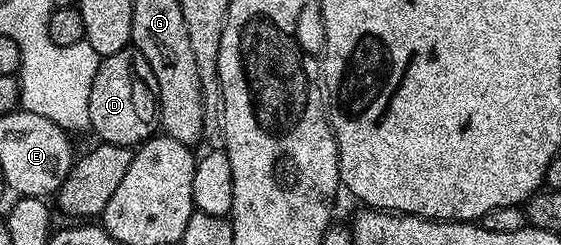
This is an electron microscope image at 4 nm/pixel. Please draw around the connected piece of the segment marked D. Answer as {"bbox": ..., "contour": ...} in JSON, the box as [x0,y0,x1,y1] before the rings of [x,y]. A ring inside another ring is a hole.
{"bbox":[89,47,159,146],"contour":[[[136,47],[115,51],[115,55],[101,58],[95,83],[91,83],[89,123],[107,145],[140,146],[154,136],[159,125],[157,84],[155,75]],[[154,128],[154,129],[153,129]]]}

